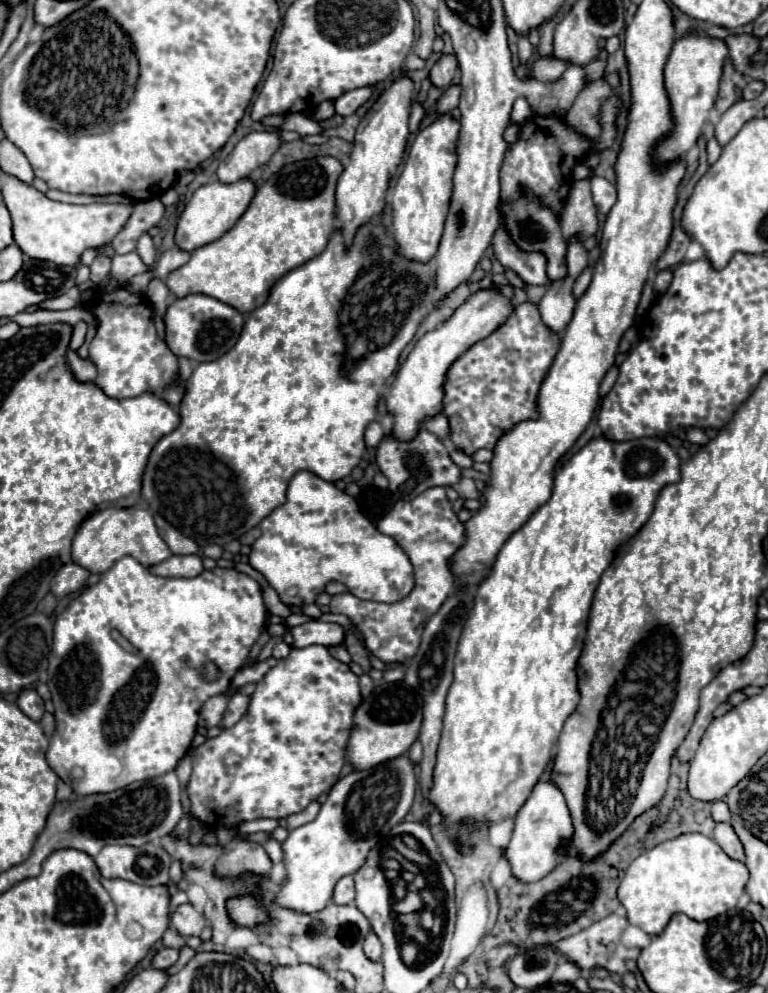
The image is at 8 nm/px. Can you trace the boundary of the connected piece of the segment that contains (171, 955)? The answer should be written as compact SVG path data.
M163 947L163 949L159 949L157 953L155 953L155 957L153 957L153 967L155 969L161 969L161 971L165 971L165 969L169 969L175 961L177 961L177 957L179 957L179 951L177 949L169 949L169 947Z

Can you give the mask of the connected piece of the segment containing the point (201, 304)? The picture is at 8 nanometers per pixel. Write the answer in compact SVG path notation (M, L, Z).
M187 295L183 299L175 299L165 315L165 333L167 347L177 357L187 357L193 361L215 361L225 353L225 337L227 351L237 343L237 337L243 329L243 315L213 297L207 295Z

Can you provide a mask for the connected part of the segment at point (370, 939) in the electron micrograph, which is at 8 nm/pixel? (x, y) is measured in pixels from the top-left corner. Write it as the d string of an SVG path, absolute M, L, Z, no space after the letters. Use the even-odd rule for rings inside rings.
M369 931L369 933L365 935L363 951L365 951L365 955L367 955L371 961L379 961L379 959L381 959L381 941L379 941L379 937L377 937L373 931Z

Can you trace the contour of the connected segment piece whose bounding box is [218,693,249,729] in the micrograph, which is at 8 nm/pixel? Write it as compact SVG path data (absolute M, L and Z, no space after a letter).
M235 693L229 699L229 705L225 709L225 717L223 717L218 727L221 729L233 727L243 717L243 713L247 711L247 705L249 705L249 697L241 695L241 693Z

